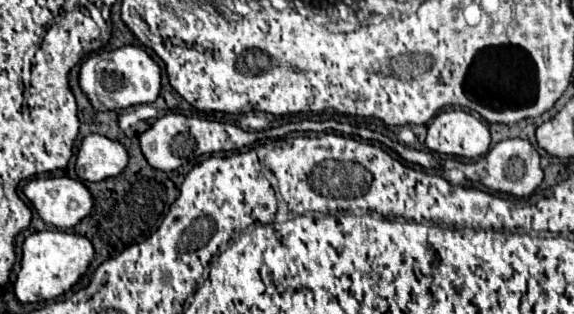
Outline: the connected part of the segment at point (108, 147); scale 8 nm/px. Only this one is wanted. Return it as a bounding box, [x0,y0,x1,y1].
[76,133,128,181]

